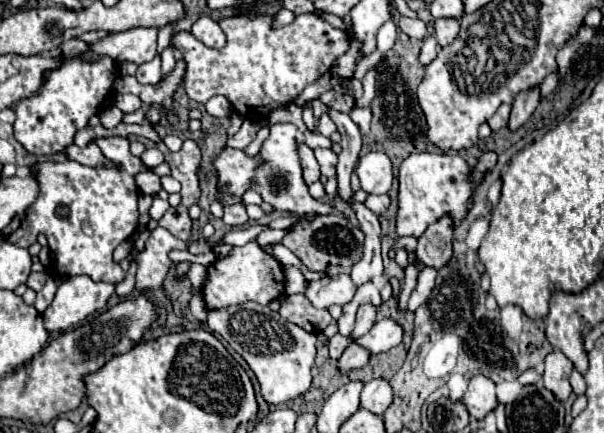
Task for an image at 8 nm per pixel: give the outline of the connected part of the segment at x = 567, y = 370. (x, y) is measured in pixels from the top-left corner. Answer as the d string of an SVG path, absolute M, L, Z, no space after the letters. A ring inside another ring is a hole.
M554 349L546 357L546 369L544 369L544 387L550 389L560 401L566 401L572 393L570 387L570 373L574 371L574 365L566 359L566 355L558 349Z

